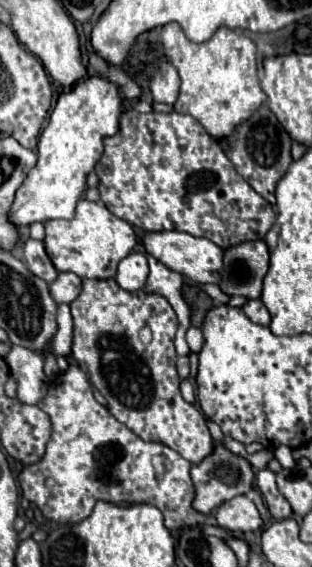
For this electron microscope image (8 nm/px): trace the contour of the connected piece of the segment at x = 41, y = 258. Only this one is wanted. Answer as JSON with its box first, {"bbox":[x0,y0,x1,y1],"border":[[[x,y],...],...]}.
{"bbox":[24,239,58,283],"border":[[[28,239],[24,243],[24,259],[28,269],[38,275],[40,279],[44,279],[46,283],[52,283],[58,277],[58,271],[54,269],[52,261],[48,259],[46,251],[44,251],[43,241]]]}

